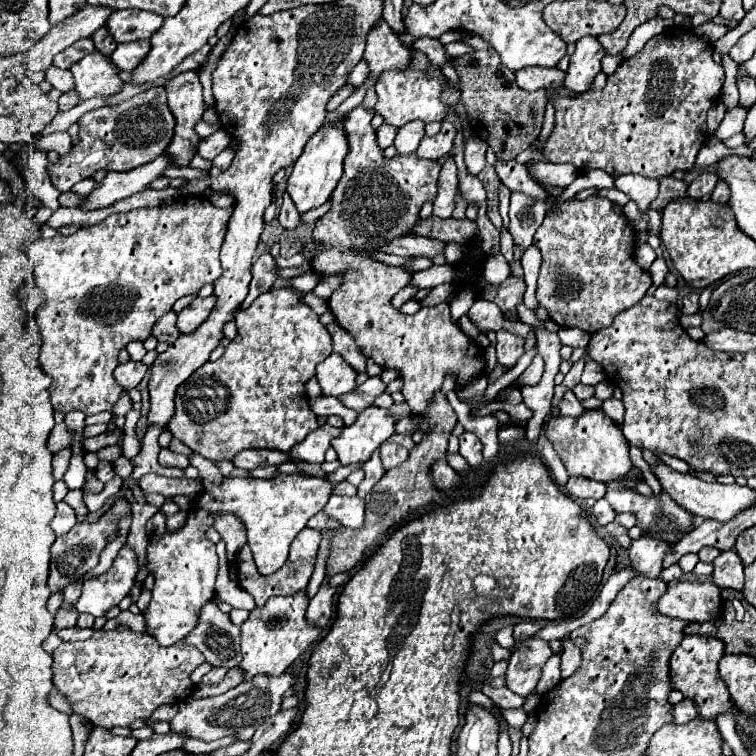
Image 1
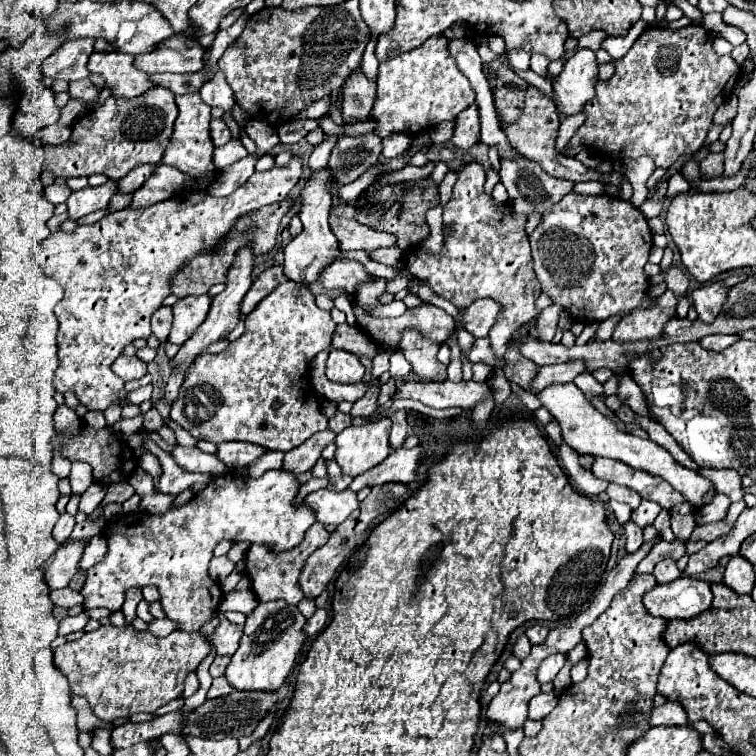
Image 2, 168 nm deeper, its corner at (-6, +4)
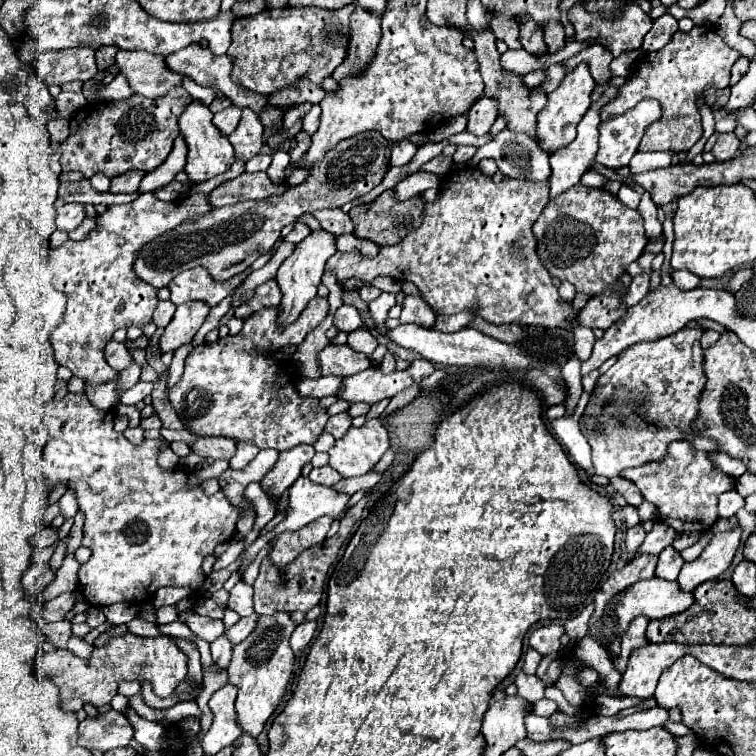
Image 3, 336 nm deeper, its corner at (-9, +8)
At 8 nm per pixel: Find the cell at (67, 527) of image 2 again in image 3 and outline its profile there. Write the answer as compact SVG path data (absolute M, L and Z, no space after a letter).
M47 528L47 530L41 530L39 534L35 534L31 538L31 544L35 548L47 548L47 546L53 546L57 540L57 530L55 528Z

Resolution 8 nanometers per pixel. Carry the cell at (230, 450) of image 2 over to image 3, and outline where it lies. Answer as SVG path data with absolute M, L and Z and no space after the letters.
M203 436L203 438L197 438L193 444L189 444L189 448L191 448L191 452L195 452L201 458L213 458L213 460L227 458L229 460L237 448L237 442L229 440L229 438Z

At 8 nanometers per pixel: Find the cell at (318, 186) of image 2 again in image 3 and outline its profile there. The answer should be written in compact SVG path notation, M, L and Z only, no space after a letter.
M319 230L319 232L311 232L303 242L299 242L297 248L295 248L295 252L279 266L275 282L277 282L277 286L279 286L279 290L283 294L281 306L279 306L279 318L277 318L277 322L281 326L293 324L301 316L301 312L305 310L305 306L309 304L309 300L315 298L317 286L321 284L321 276L325 272L325 262L335 252L337 252L337 248L335 248L333 234L329 234L325 230Z

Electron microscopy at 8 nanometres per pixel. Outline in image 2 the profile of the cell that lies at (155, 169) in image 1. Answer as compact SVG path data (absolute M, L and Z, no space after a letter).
M108 180L102 186L86 186L82 190L76 190L66 200L68 204L68 216L72 220L78 220L80 216L86 216L90 212L96 212L100 208L106 208L110 204L110 198L118 194L118 180Z

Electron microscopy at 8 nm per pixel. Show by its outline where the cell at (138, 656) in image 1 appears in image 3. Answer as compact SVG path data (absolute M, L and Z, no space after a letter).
M125 634L121 638L109 640L103 648L93 648L93 656L89 660L77 658L69 650L53 650L47 654L39 654L35 662L37 676L49 678L57 688L61 700L79 698L83 702L93 704L95 708L109 704L111 698L117 694L117 686L123 680L149 680L153 684L153 692L161 698L171 696L173 688L185 678L187 674L187 656L175 646L173 638L159 636L159 638L139 638L135 634Z

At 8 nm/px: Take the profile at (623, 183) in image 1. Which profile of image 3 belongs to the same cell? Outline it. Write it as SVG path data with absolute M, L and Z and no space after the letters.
M622 185L617 194L618 199L626 206L636 209L640 203L641 195L628 186Z

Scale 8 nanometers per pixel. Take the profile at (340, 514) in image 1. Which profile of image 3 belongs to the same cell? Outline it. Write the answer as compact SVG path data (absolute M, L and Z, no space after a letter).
M299 476L293 484L291 484L291 488L289 488L289 506L287 506L287 516L273 528L273 530L269 531L267 534L263 536L259 536L245 551L243 556L242 565L250 564L259 551L277 534L281 534L281 532L285 532L285 530L299 530L299 528L303 528L305 524L309 524L309 522L313 522L313 520L317 520L317 518L321 518L321 516L333 516L333 518L337 518L343 510L345 510L345 506L347 506L347 502L349 502L349 496L345 496L345 494L339 494L339 492L333 492L333 488L321 488L321 486L317 486L317 484L313 484L313 482L309 482L305 476Z

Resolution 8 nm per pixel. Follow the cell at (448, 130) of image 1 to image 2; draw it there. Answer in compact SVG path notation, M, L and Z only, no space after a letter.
M472 104L470 108L466 108L458 114L454 134L448 140L448 144L462 148L462 150L468 150L476 144L478 138L480 138L478 136L478 108L474 108L474 104Z

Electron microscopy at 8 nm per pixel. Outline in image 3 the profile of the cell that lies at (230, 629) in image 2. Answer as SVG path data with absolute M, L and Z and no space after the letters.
M251 614L251 616L247 616L247 618L241 618L233 628L229 628L229 630L225 632L225 636L229 636L229 640L231 640L233 644L239 644L239 642L243 642L243 640L255 630L257 620L259 620L259 614Z

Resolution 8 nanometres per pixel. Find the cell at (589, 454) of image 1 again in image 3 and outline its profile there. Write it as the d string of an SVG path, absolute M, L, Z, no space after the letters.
M673 442L669 456L657 464L643 464L627 468L623 478L629 478L643 494L643 498L657 506L661 522L671 526L677 534L701 534L711 528L717 516L717 498L735 488L735 478L721 472L709 458L709 452L695 450L689 442Z

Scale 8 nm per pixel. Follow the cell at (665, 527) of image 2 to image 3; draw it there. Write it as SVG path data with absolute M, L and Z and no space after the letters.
M667 546L667 548L659 554L655 576L663 578L663 580L677 580L681 566L683 566L681 554L679 554L673 546Z

